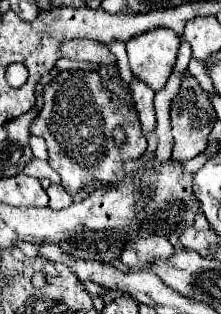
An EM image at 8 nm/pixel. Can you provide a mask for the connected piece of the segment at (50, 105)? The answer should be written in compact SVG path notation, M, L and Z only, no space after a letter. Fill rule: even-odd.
M66 70L60 72L50 84L44 86L44 108L38 112L38 116L30 124L30 132L34 136L40 136L48 144L48 164L60 174L64 190L76 200L78 192L92 184L120 184L126 180L132 180L132 174L124 172L124 160L138 160L146 152L146 138L140 130L138 116L132 112L132 116L124 116L122 106L118 100L114 100L100 84L98 74L94 70ZM114 128L122 128L126 132L126 142L118 144L112 136Z

